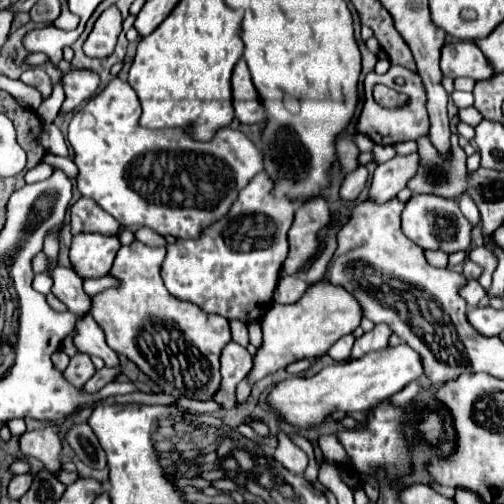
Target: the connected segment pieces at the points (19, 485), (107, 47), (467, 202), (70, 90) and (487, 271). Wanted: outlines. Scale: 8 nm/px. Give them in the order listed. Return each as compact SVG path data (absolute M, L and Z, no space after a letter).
M17 474L17 476L13 476L13 480L9 484L9 496L13 500L19 500L29 490L31 482L33 482L31 474Z
M109 6L95 22L89 38L83 44L83 50L91 58L105 58L113 52L117 36L121 34L121 14L115 6Z
M462 194L457 202L459 202L459 206L461 206L461 212L471 220L471 224L475 226L477 222L479 222L479 210L477 210L477 206L475 206L475 202L473 198L471 198L468 194Z
M65 74L63 76L63 90L65 90L65 102L61 106L63 112L77 108L81 102L89 100L99 86L99 76L77 76L77 74Z
M479 246L479 248L471 248L469 258L471 258L473 262L477 262L479 266L483 266L483 274L481 274L479 282L481 282L481 286L483 286L485 290L489 290L491 274L493 274L493 272L495 272L495 268L497 268L497 256L495 256L489 248Z

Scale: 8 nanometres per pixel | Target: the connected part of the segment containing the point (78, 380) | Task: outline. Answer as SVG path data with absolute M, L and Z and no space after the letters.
M77 354L77 356L71 358L71 364L69 364L69 368L67 368L63 374L67 376L69 382L73 382L73 386L83 388L85 382L87 382L95 372L97 372L97 370L95 370L91 358L89 358L87 354Z

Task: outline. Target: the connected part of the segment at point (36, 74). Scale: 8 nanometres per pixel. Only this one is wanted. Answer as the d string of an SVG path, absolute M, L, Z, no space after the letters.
M35 66L35 68L29 68L29 70L25 70L25 72L21 74L21 80L23 80L25 84L31 84L31 86L35 86L35 88L37 88L37 90L41 92L43 100L51 96L51 90L53 90L51 78L49 78L49 76L45 74L45 70L41 70L39 66Z

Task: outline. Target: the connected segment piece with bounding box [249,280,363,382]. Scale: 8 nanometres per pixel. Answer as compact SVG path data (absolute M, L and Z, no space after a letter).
M319 280L307 288L301 300L293 304L273 304L269 312L265 312L263 322L263 346L253 356L253 370L249 372L251 382L261 380L263 376L287 368L291 362L301 358L315 358L327 354L327 350L345 334L351 334L361 324L361 306L359 302L337 284L329 280Z

